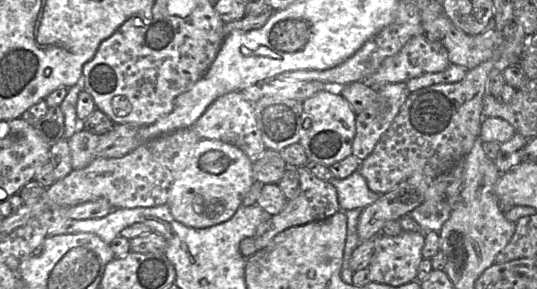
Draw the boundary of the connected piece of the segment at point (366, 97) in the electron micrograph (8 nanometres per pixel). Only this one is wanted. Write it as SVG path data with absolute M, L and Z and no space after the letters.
M358 81L350 83L349 85L342 85L339 89L339 94L343 97L342 93L350 102L351 108L355 113L355 135L352 141L351 154L359 160L364 160L372 152L382 134L388 129L397 115L399 108L407 95L406 84L404 82L393 82L368 86L365 83Z

